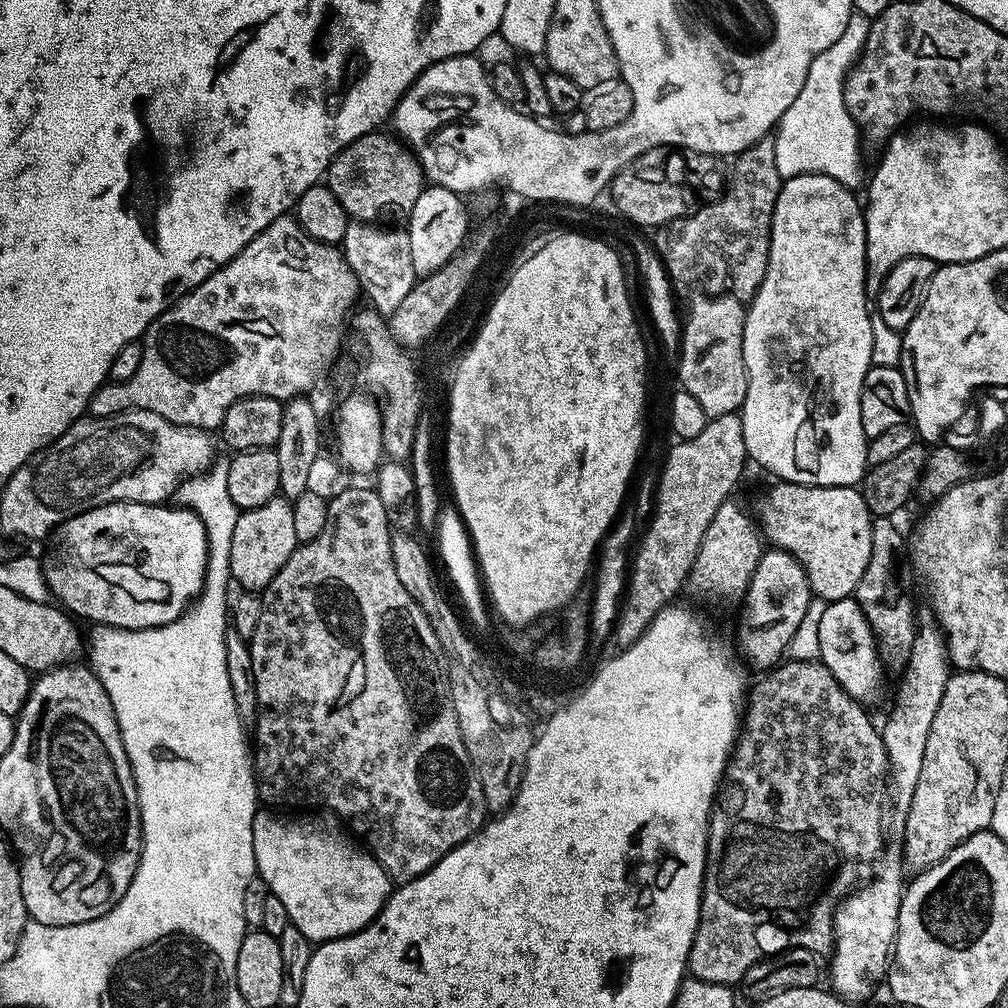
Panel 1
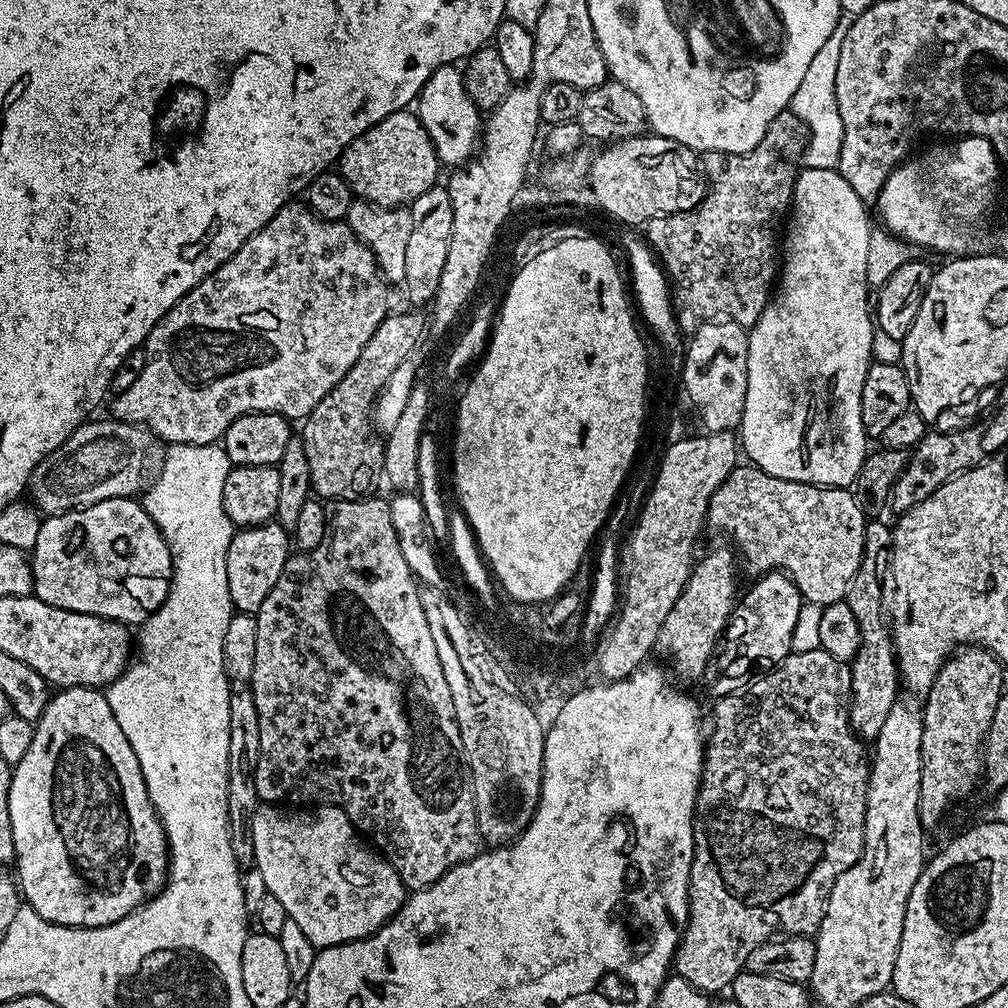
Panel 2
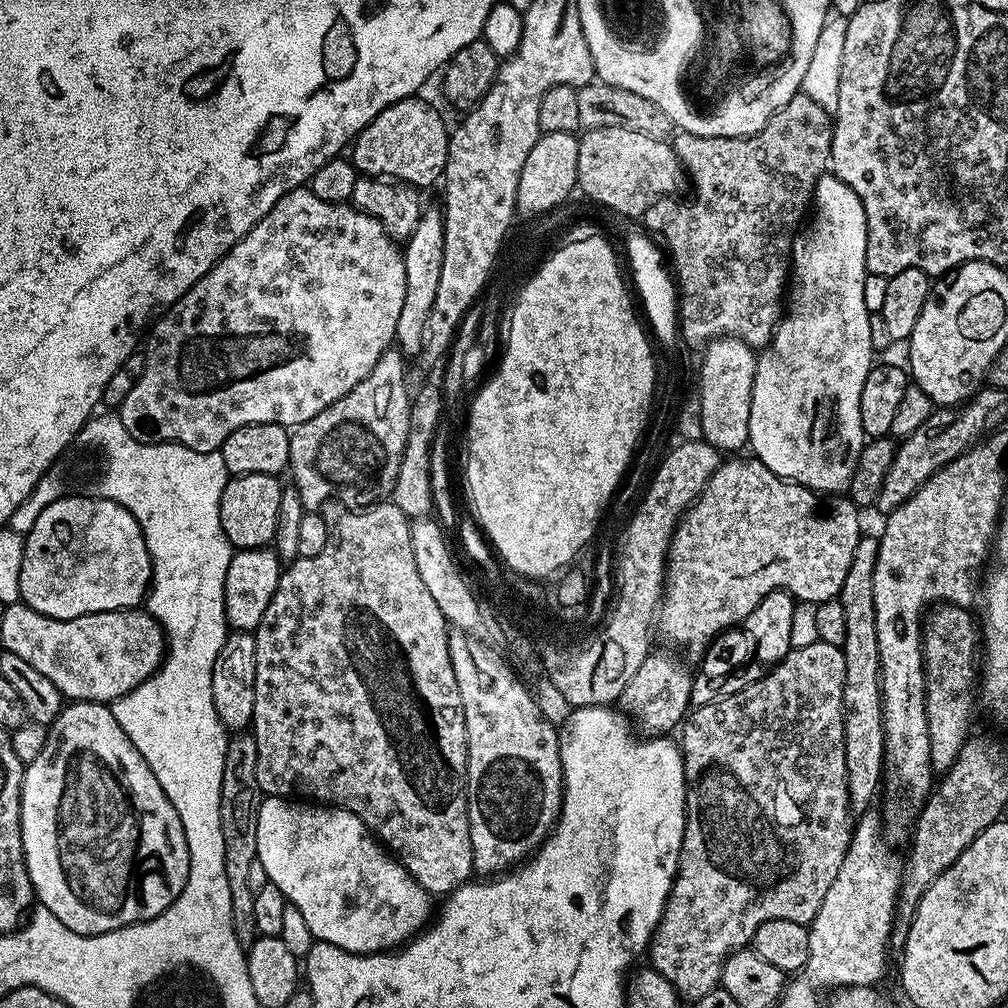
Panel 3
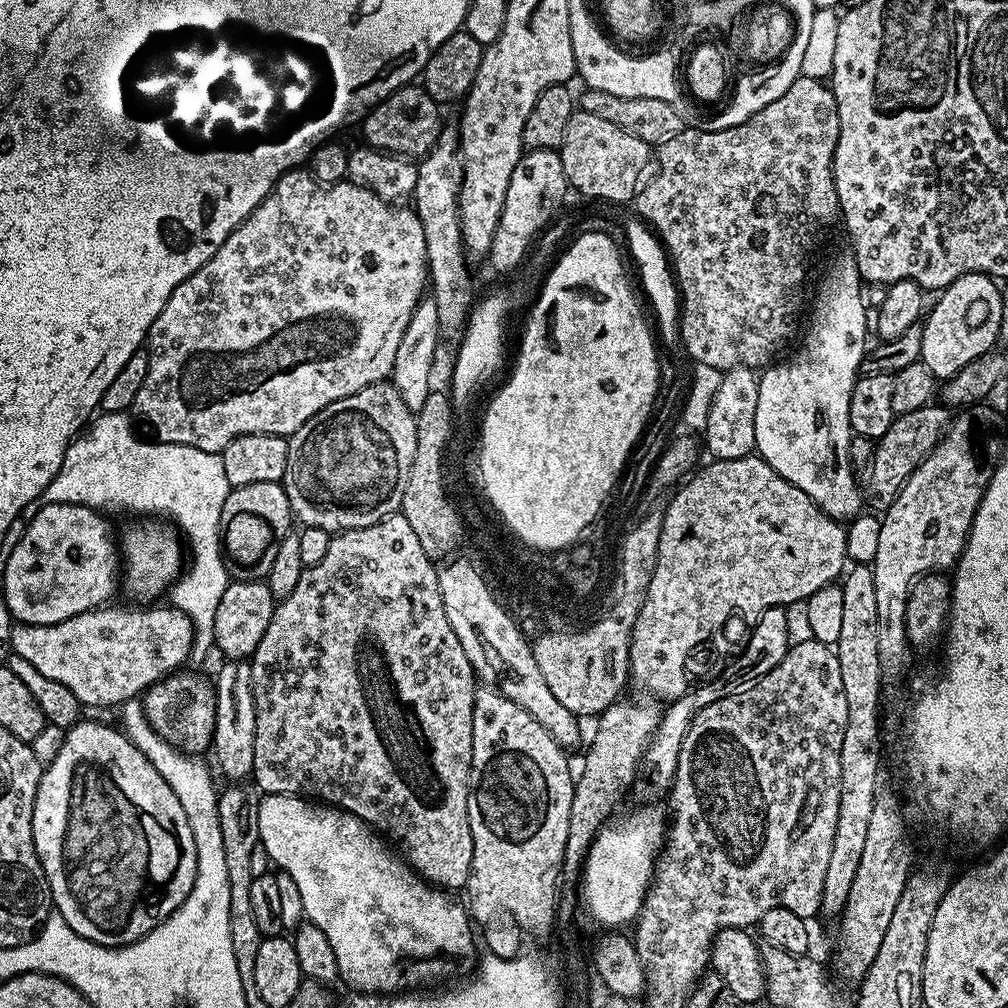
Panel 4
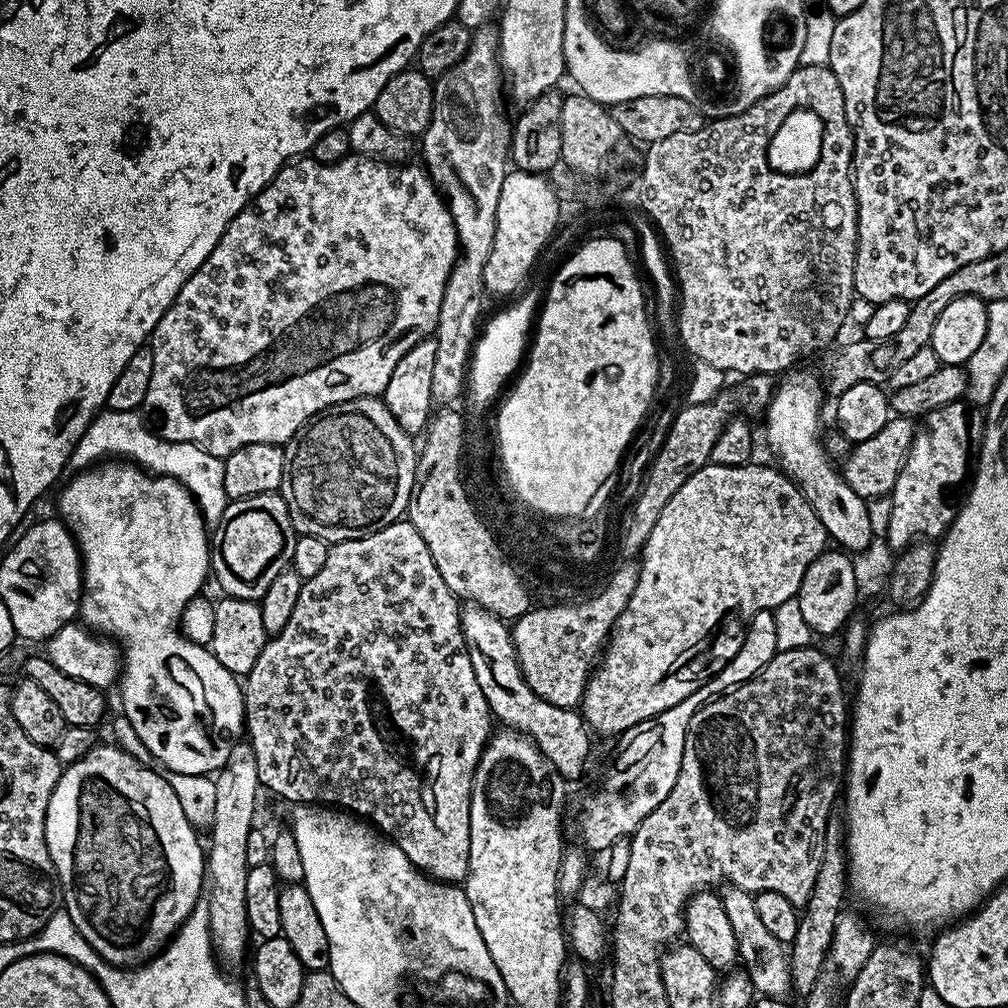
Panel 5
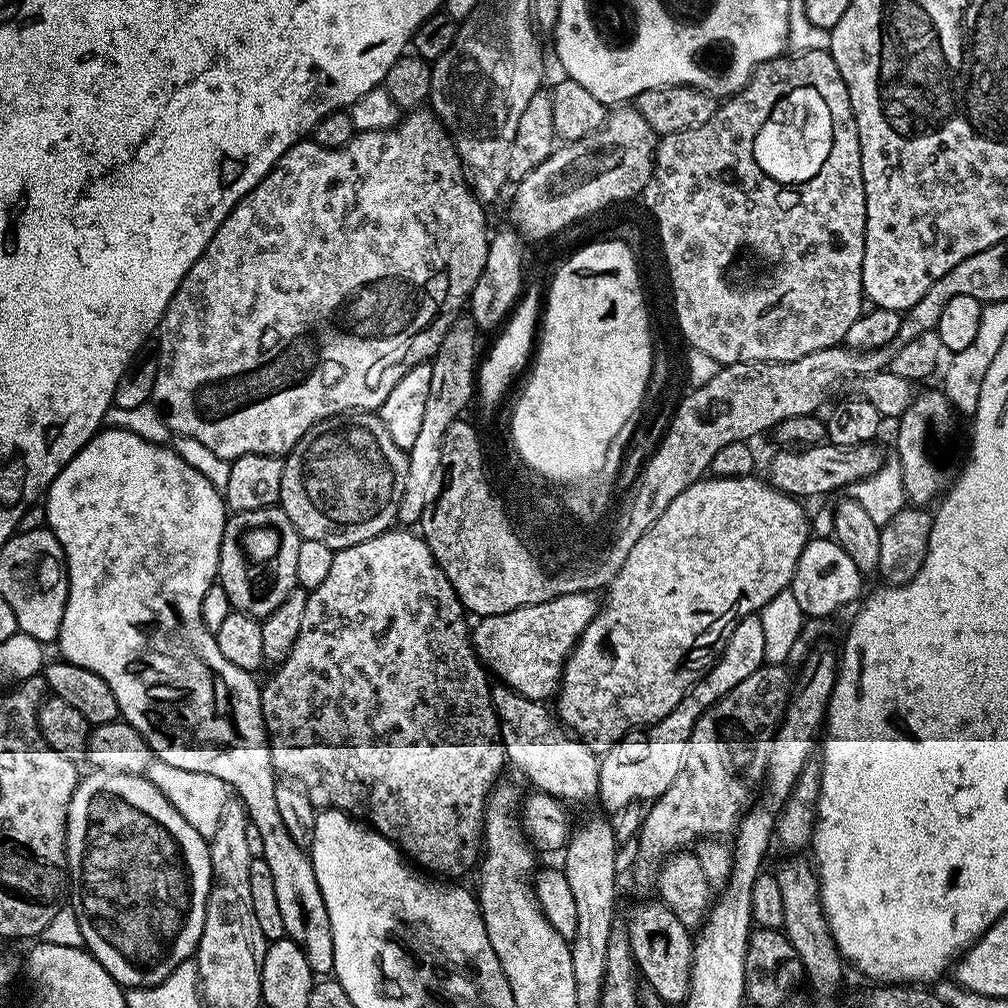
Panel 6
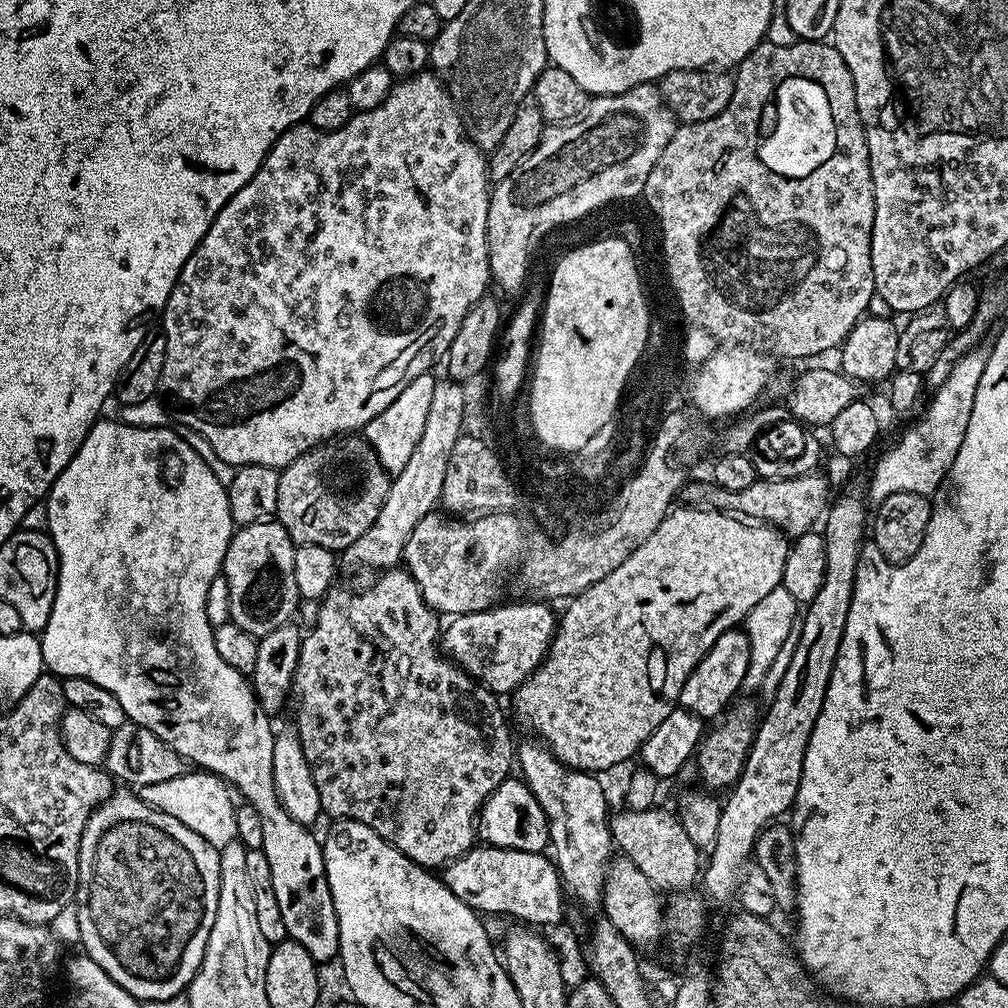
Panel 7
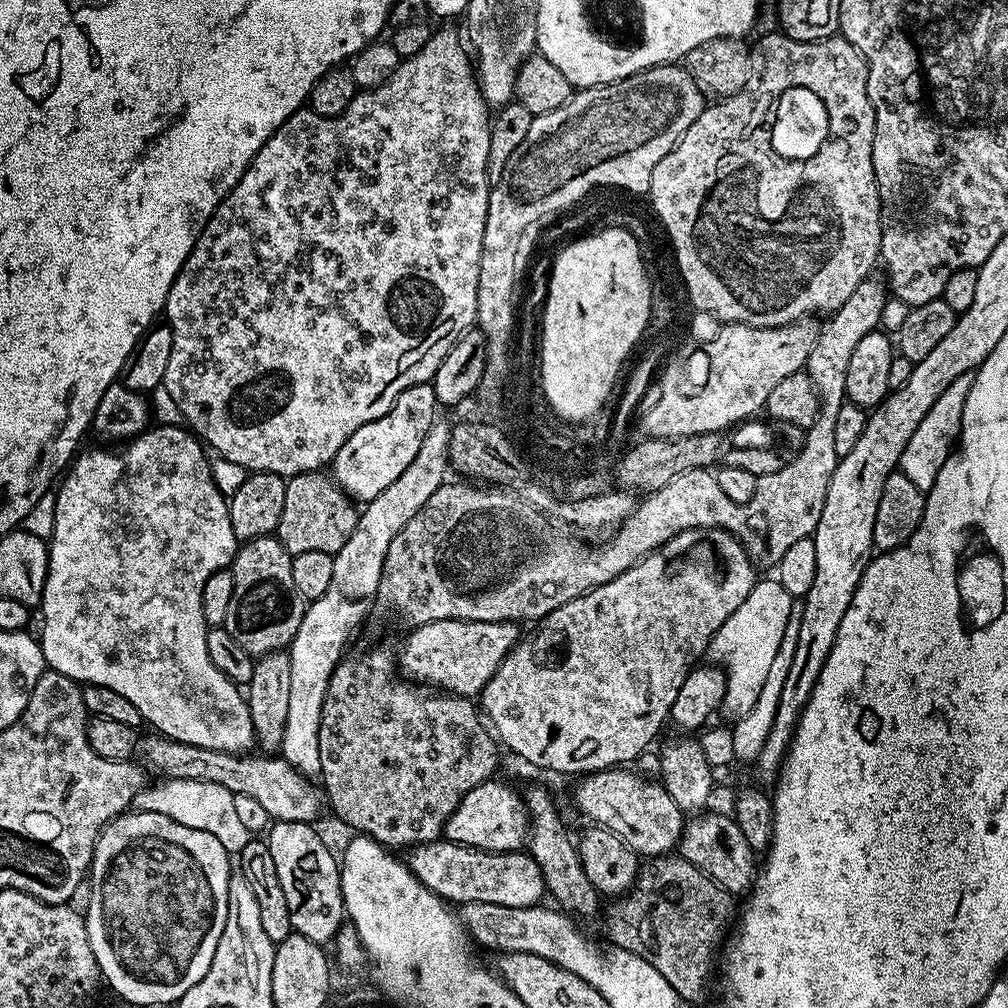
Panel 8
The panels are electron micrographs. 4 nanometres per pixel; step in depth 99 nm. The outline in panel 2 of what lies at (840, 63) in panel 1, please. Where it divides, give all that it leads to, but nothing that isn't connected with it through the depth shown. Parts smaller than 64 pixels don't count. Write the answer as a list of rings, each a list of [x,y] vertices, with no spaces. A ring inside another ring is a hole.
[[[843,35],[831,36],[814,54],[810,67],[798,90],[794,90],[790,110],[797,117],[801,125],[808,127],[808,149],[804,152],[805,168],[836,168],[842,154],[842,114],[838,114],[838,98],[834,90],[834,78],[838,78],[838,57],[842,55]]]

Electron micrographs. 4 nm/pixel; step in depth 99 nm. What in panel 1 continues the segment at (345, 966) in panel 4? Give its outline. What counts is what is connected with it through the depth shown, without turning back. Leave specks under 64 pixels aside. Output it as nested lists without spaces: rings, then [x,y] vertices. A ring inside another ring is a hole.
[[[260,810],[254,818],[252,829],[258,876],[265,880],[269,893],[276,896],[282,906],[286,906],[291,927],[297,928],[309,942],[353,936],[384,909],[384,904],[394,891],[394,881],[388,871],[371,852],[363,847],[356,848],[357,841],[331,814],[277,814],[272,810]]]

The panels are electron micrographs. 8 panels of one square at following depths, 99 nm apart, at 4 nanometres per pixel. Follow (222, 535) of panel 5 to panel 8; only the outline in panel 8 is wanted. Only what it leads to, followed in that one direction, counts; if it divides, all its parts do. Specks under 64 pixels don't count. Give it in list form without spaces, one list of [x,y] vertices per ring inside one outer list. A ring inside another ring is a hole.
[[[275,535],[254,538],[239,545],[230,571],[234,578],[234,594],[222,627],[254,658],[285,651],[298,634],[298,626],[302,626],[306,607],[306,601],[294,590],[291,554]]]

